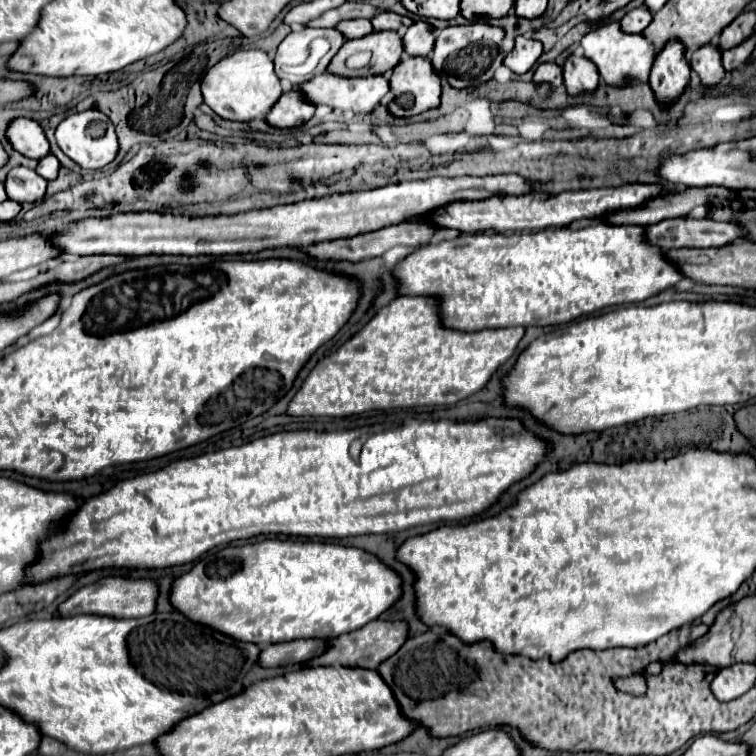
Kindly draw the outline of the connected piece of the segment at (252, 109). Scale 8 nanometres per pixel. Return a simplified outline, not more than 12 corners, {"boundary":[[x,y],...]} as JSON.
{"boundary":[[237,51],[201,79],[223,119],[265,117],[283,89],[273,59]]}

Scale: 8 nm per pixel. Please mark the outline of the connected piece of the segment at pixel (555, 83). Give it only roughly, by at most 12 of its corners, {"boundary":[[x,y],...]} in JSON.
{"boundary":[[541,63],[533,75],[535,85],[549,83],[551,89],[563,85],[561,67]]}

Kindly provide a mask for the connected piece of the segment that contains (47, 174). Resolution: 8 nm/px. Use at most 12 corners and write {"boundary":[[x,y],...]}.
{"boundary":[[49,153],[35,171],[47,181],[57,177],[61,163]]}

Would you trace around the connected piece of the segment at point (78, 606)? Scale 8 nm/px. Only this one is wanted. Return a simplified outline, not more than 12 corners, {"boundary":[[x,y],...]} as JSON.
{"boundary":[[103,577],[59,605],[59,617],[147,617],[151,579]]}

